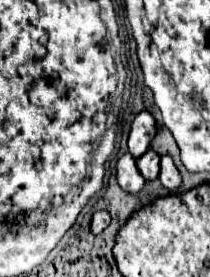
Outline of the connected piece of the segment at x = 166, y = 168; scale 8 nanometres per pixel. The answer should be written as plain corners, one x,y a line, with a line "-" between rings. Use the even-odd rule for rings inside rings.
162,155
160,157
160,175
158,179
162,181
162,185
170,191
170,193
176,193
176,189
180,187
182,179
180,179
180,173
172,161
170,155

